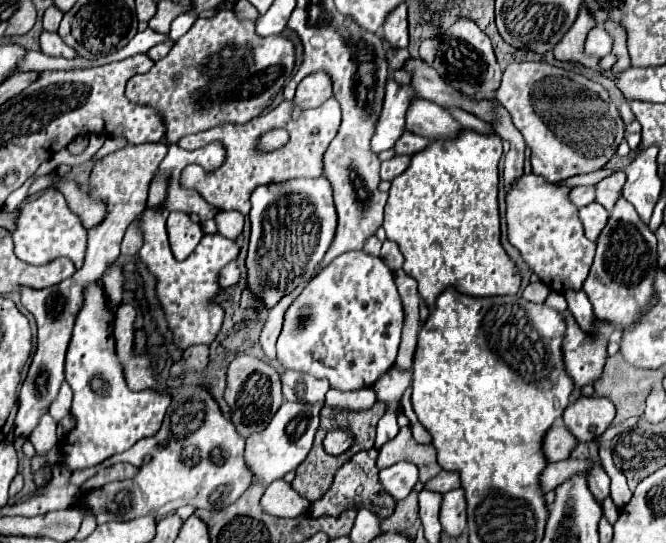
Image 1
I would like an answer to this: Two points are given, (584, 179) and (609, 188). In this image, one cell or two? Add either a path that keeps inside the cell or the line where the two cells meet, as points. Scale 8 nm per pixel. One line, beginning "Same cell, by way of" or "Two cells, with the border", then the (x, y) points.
Two cells, with the border (595, 186), (599, 182), (601, 182), (601, 180), (608, 178), (618, 170)

